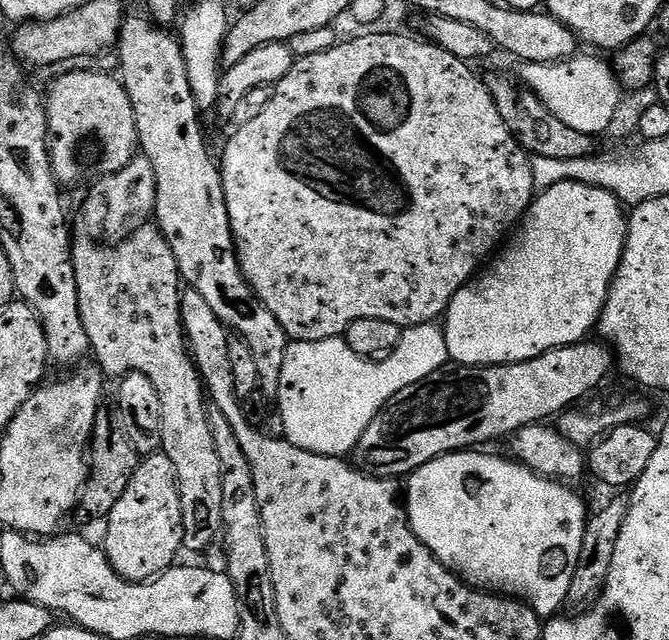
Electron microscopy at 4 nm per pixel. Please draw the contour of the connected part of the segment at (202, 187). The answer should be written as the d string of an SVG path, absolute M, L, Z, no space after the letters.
M129 11L120 24L118 79L130 98L130 106L134 106L139 151L154 166L154 223L170 242L170 250L174 250L181 281L202 294L229 333L250 346L258 369L259 391L268 398L279 397L282 362L286 362L290 343L288 335L282 330L282 322L256 297L240 269L220 169L204 141L201 113L190 90L180 41L141 12Z

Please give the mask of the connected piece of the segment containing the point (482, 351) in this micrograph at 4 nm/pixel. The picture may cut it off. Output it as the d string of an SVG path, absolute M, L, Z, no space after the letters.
M558 182L558 186L550 186L543 189L533 199L527 212L524 213L523 220L520 221L511 239L507 241L503 251L479 275L469 280L462 290L458 290L458 294L454 294L454 298L450 302L447 313L442 320L449 361L466 368L479 368L489 364L521 364L530 358L538 358L555 348L571 348L573 344L581 343L587 337L584 335L591 328L593 331L597 327L600 315L604 309L604 303L608 297L608 291L612 285L612 280L616 277L616 271L624 253L624 243L627 237L628 221L626 219L626 208L614 194L610 194L601 188L586 186L582 182Z

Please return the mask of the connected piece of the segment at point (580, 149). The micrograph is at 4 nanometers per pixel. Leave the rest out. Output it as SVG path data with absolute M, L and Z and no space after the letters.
M488 76L486 83L490 94L494 98L494 106L498 106L498 114L502 114L502 122L514 134L516 141L524 148L529 157L535 158L586 158L597 151L597 141L593 137L582 134L578 130L570 130L566 122L561 122L559 118L554 118L550 110L540 99L524 87L523 84L512 80L508 76Z

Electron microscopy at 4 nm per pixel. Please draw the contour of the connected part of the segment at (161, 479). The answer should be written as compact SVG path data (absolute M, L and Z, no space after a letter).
M163 450L141 459L138 470L134 470L134 478L130 478L130 486L126 486L126 494L122 494L114 510L110 510L106 524L108 529L104 532L102 547L110 566L122 579L133 582L155 580L160 573L177 563L176 555L181 555L184 546L182 502L176 485L174 462L170 462L170 458Z

